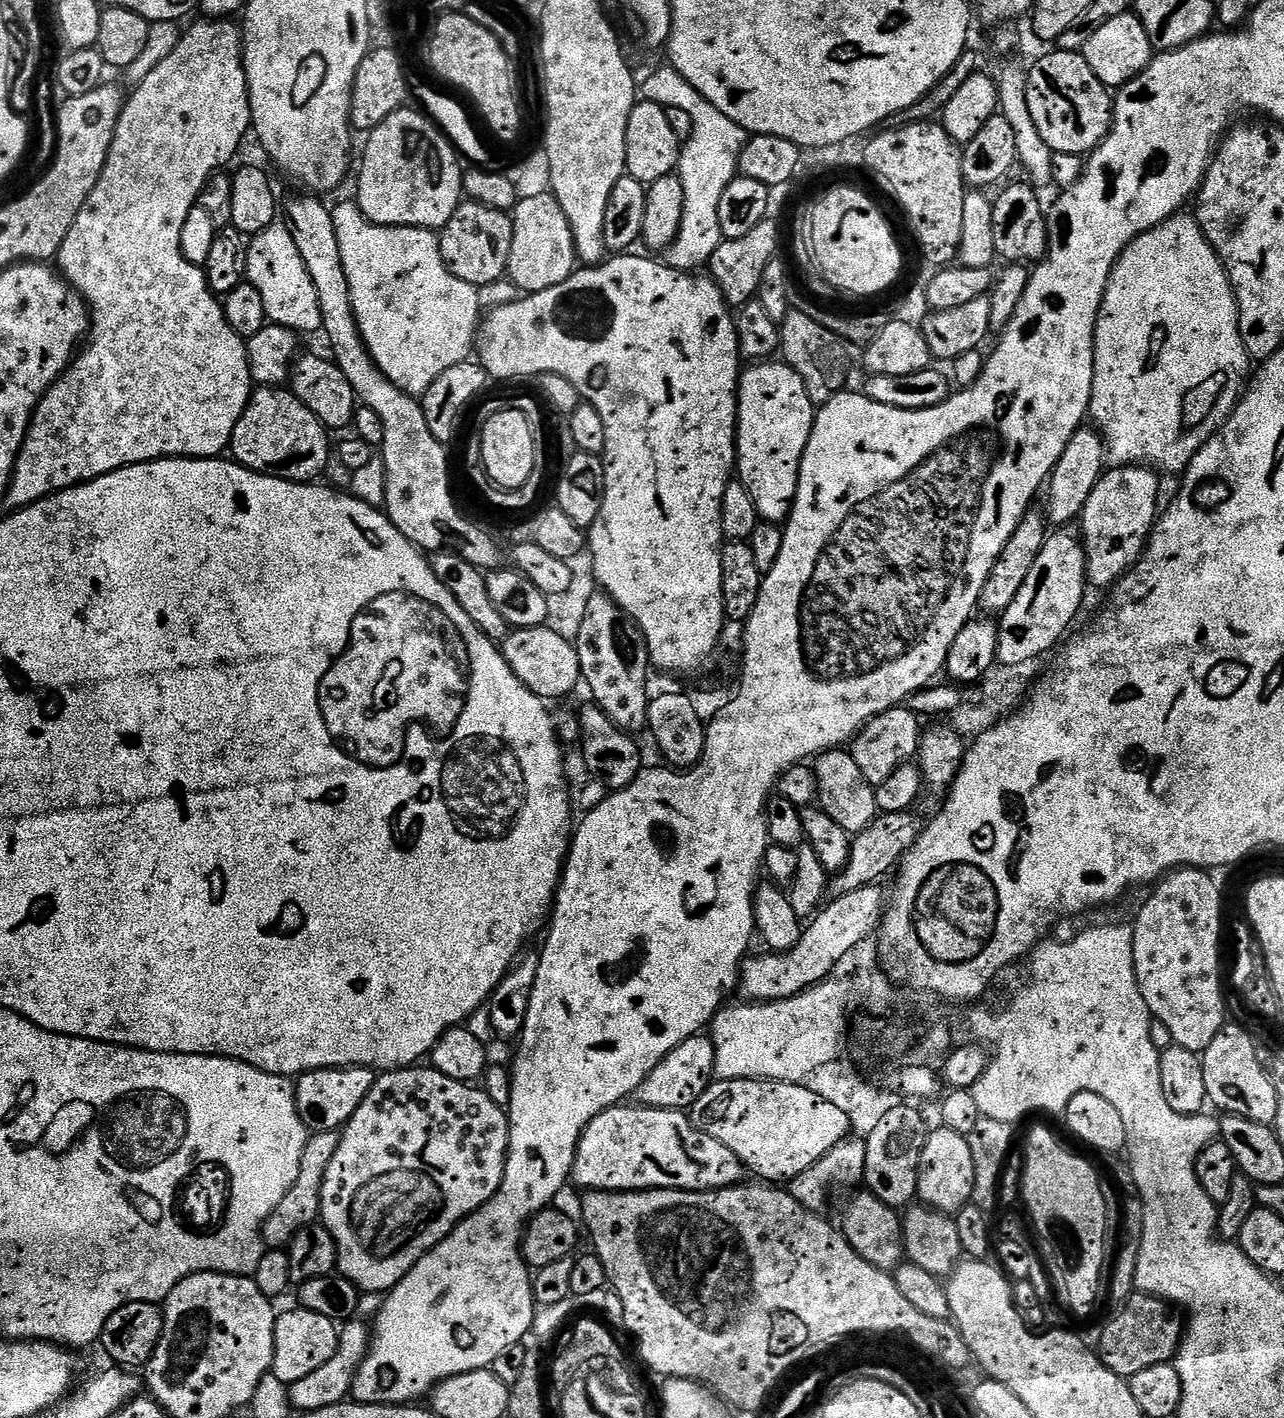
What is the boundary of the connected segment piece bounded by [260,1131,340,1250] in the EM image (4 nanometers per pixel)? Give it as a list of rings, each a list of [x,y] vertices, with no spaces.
[[[314,1132],[309,1135],[306,1150],[302,1150],[302,1166],[298,1166],[298,1178],[294,1186],[286,1190],[286,1198],[274,1206],[274,1210],[264,1223],[260,1236],[264,1239],[264,1247],[268,1250],[284,1250],[292,1243],[293,1238],[310,1225],[317,1223],[322,1202],[322,1182],[326,1178],[326,1166],[330,1166],[330,1158],[334,1158],[334,1150],[338,1150],[340,1132]]]

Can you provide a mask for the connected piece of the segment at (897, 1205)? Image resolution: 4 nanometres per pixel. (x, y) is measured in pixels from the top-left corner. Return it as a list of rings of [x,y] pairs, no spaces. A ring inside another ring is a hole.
[[[905,1102],[880,1119],[874,1132],[866,1137],[864,1184],[867,1191],[886,1202],[886,1206],[897,1210],[907,1209],[918,1196],[916,1187],[920,1173],[920,1151],[924,1149],[930,1131],[920,1113],[918,1108],[911,1108]]]

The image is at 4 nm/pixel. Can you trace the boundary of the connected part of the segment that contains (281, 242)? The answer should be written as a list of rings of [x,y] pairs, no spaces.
[[[277,222],[251,237],[252,244],[246,248],[246,280],[247,283],[262,294],[262,302],[266,302],[266,314],[273,324],[291,328],[297,334],[318,332],[322,327],[318,294],[311,282],[306,264],[296,253],[291,234],[285,231],[285,225]]]

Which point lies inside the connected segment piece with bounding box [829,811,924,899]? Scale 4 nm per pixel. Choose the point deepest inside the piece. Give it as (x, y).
(874, 852)

